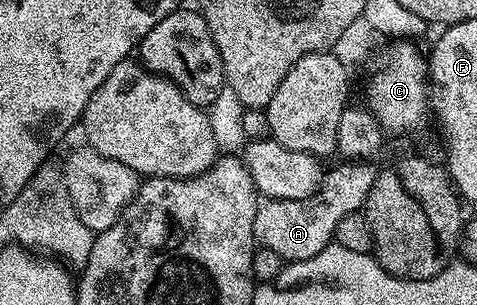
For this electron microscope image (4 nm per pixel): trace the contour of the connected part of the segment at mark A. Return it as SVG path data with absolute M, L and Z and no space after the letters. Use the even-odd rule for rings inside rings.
M340 162L337 168L332 168L329 172L327 169L323 173L320 189L312 196L307 196L301 200L265 199L257 207L254 218L254 234L257 245L274 250L274 254L281 256L285 262L314 258L314 254L318 254L327 244L333 243L335 227L338 226L338 222L351 212L359 213L363 209L366 198L370 194L370 186L376 181L376 173L377 169L368 164Z

